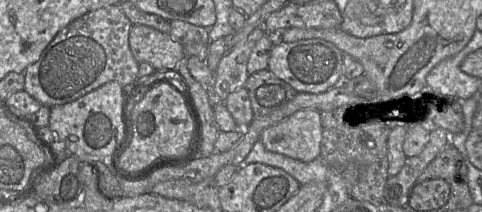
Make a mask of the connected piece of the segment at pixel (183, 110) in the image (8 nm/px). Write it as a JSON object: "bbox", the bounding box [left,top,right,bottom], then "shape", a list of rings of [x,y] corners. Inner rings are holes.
{"bbox":[119,83,195,171],"shape":[[[163,83],[148,92],[131,112],[131,141],[119,160],[119,166],[128,171],[141,171],[162,158],[185,159],[193,150],[195,122],[185,96],[174,86]]]}

